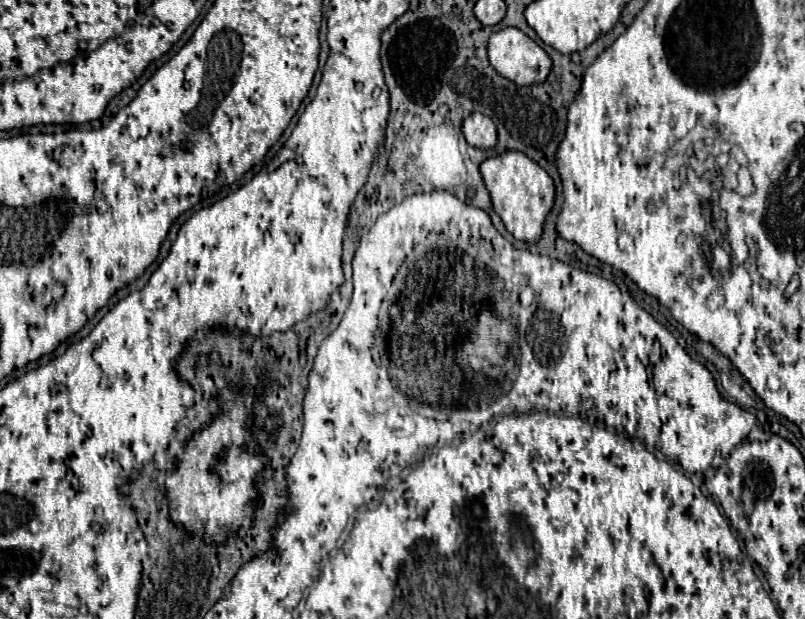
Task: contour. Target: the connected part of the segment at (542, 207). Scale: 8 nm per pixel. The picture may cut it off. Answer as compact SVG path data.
M508 151L504 155L486 159L480 165L480 173L490 191L494 211L502 217L506 229L520 241L536 243L542 235L546 217L554 207L556 187L554 187L552 177L540 165L536 165L536 161L524 157L524 153L516 153L516 151Z

